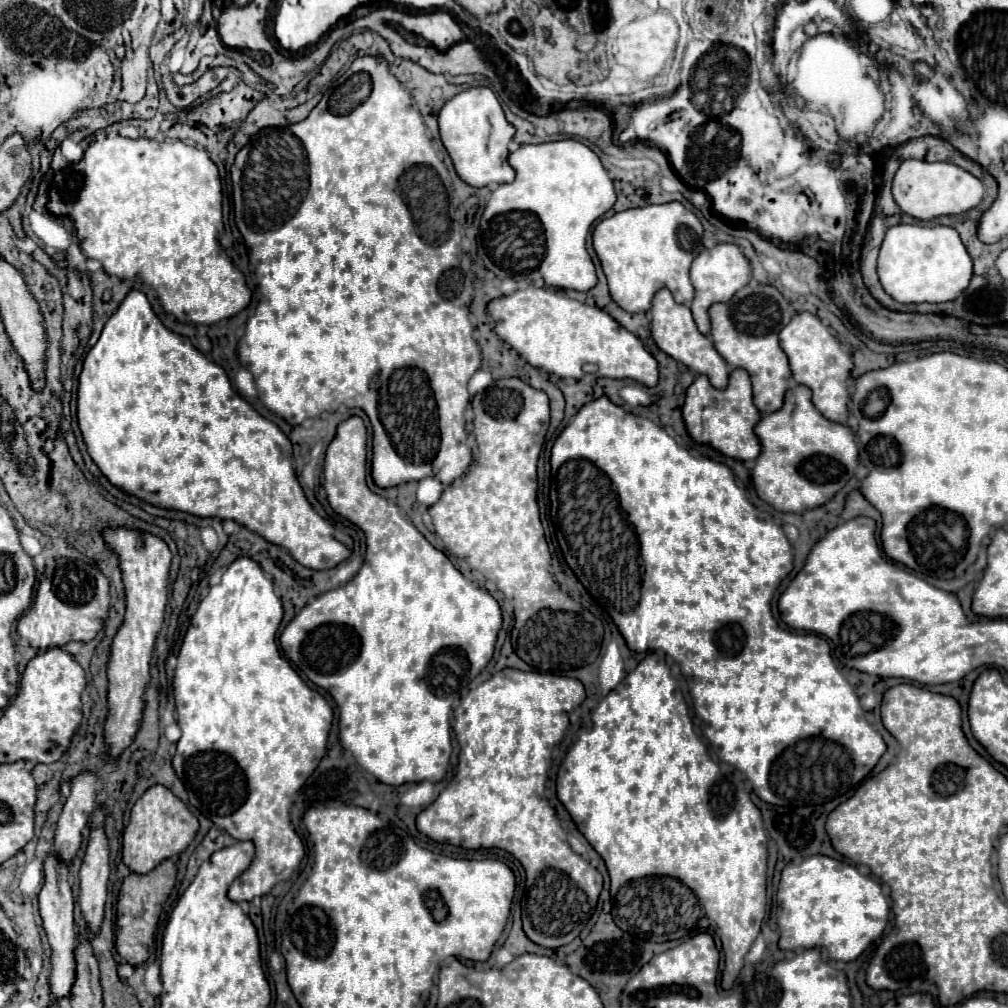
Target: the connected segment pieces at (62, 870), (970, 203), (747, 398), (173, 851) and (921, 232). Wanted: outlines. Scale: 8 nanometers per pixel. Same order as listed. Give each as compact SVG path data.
M50 853L44 861L44 877L46 883L38 895L40 899L40 915L44 921L44 929L52 947L52 965L54 971L50 975L50 991L52 997L56 999L64 999L70 995L72 983L74 983L74 949L76 949L76 927L74 927L74 917L72 917L72 887L68 881L68 865L62 865L62 861L58 861L56 853Z
M906 159L896 171L892 181L892 195L898 207L916 219L934 219L942 215L958 215L982 201L982 181L960 169L954 163L928 163L918 159Z
M734 369L730 373L726 389L716 389L710 385L708 377L698 375L690 389L686 389L686 401L682 407L682 419L686 431L694 443L710 445L718 453L734 459L756 459L760 455L760 443L754 435L754 425L760 419L758 409L752 403L752 385L744 369Z
M162 785L150 787L132 807L130 821L122 833L122 861L134 873L148 873L166 859L176 861L178 855L192 843L198 831L198 819L186 809L186 805Z
M894 225L886 231L886 237L878 255L878 279L884 291L896 299L898 303L946 303L956 299L972 279L972 259L958 235L956 229L936 225L936 227L920 227L920 225Z

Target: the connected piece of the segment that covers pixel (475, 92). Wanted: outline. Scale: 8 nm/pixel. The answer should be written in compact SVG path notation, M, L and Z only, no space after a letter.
M470 87L444 103L438 113L440 139L462 181L472 187L488 187L514 181L514 169L508 165L508 143L514 127L506 121L496 95L488 87Z

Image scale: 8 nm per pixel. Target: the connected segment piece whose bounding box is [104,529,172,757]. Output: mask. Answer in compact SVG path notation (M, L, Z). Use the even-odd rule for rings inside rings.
M114 529L104 531L104 541L118 553L122 581L126 587L126 619L118 629L110 663L108 663L108 707L110 715L104 725L104 735L110 745L110 755L120 755L134 739L142 721L142 693L150 681L150 657L158 631L164 623L164 607L168 601L166 585L170 571L170 551L166 543L150 533Z

